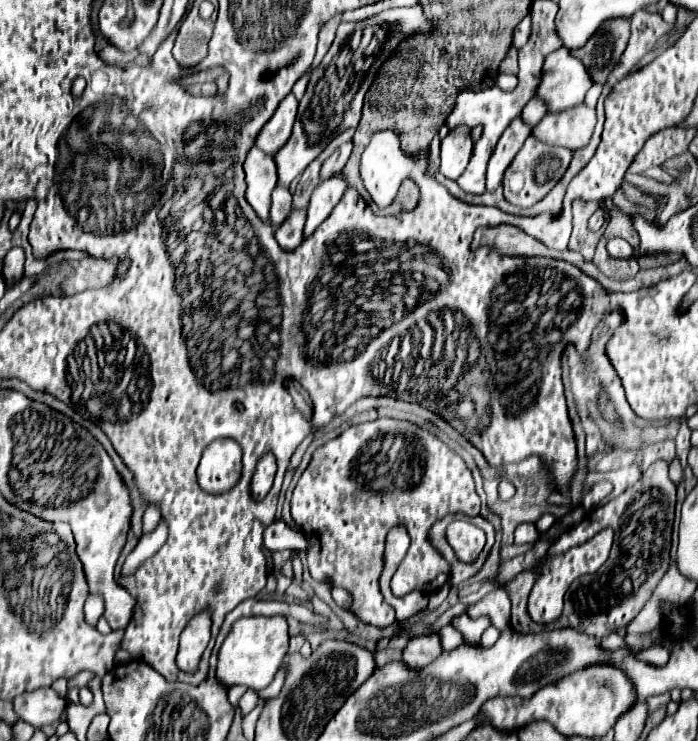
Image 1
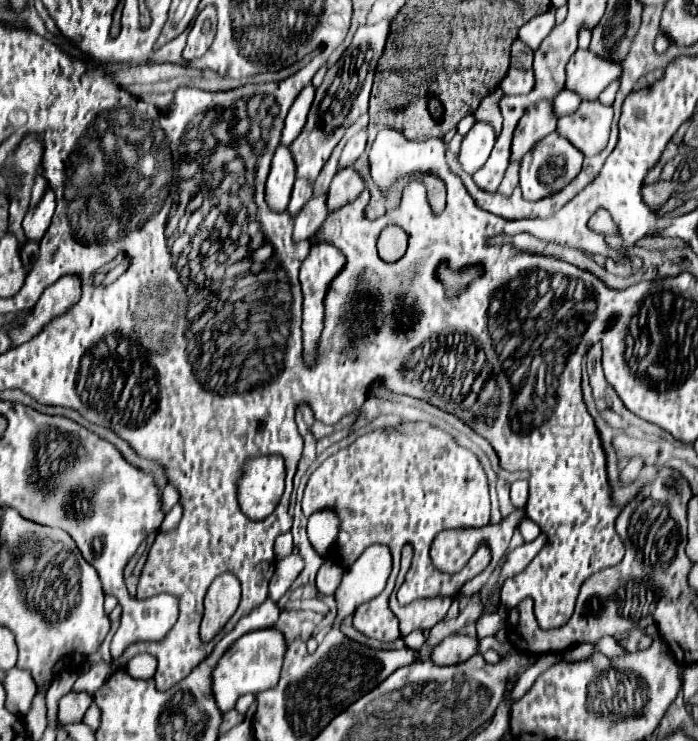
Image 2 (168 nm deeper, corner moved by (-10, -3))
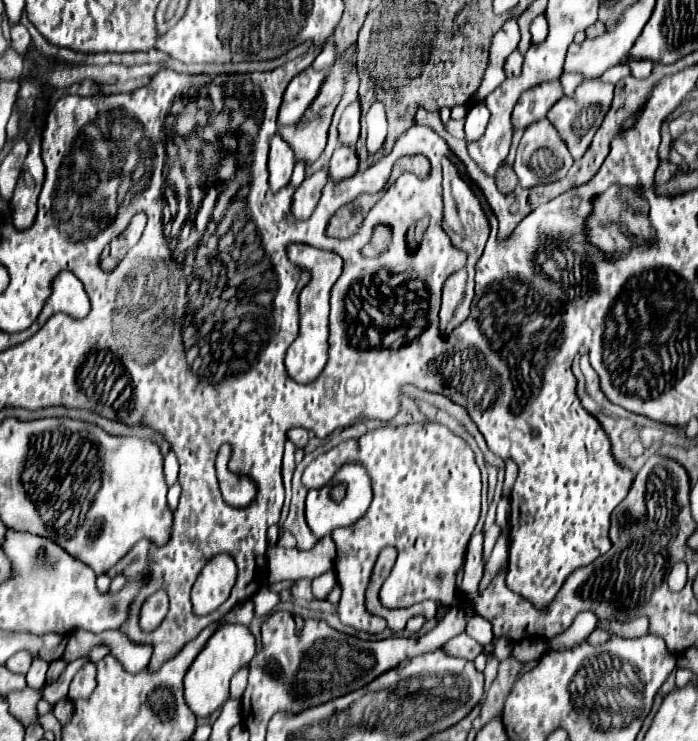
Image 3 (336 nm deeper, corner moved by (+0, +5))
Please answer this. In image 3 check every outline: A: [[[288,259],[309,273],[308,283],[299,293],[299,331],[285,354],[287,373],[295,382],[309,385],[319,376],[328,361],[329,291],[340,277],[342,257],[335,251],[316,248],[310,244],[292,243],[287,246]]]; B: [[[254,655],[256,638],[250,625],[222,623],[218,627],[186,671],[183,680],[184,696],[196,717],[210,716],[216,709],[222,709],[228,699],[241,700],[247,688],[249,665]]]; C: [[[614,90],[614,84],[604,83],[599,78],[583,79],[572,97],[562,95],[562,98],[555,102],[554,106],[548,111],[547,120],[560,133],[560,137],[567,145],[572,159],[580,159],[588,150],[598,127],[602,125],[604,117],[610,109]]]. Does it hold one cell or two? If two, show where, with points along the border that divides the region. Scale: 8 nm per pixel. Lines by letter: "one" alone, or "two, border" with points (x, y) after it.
A: one
B: two, border (248, 667), (242, 667), (230, 679), (228, 684), (229, 698)
C: one

